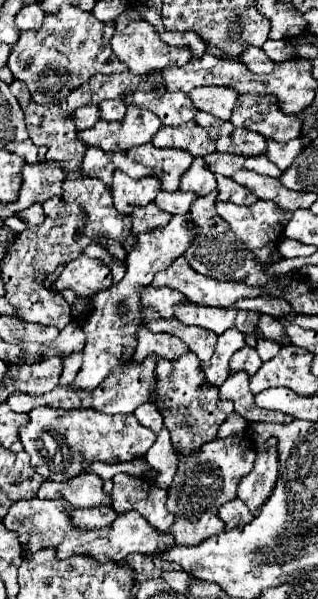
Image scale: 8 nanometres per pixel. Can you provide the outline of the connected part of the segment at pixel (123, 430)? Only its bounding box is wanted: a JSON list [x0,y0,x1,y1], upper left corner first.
[20,407,154,481]

